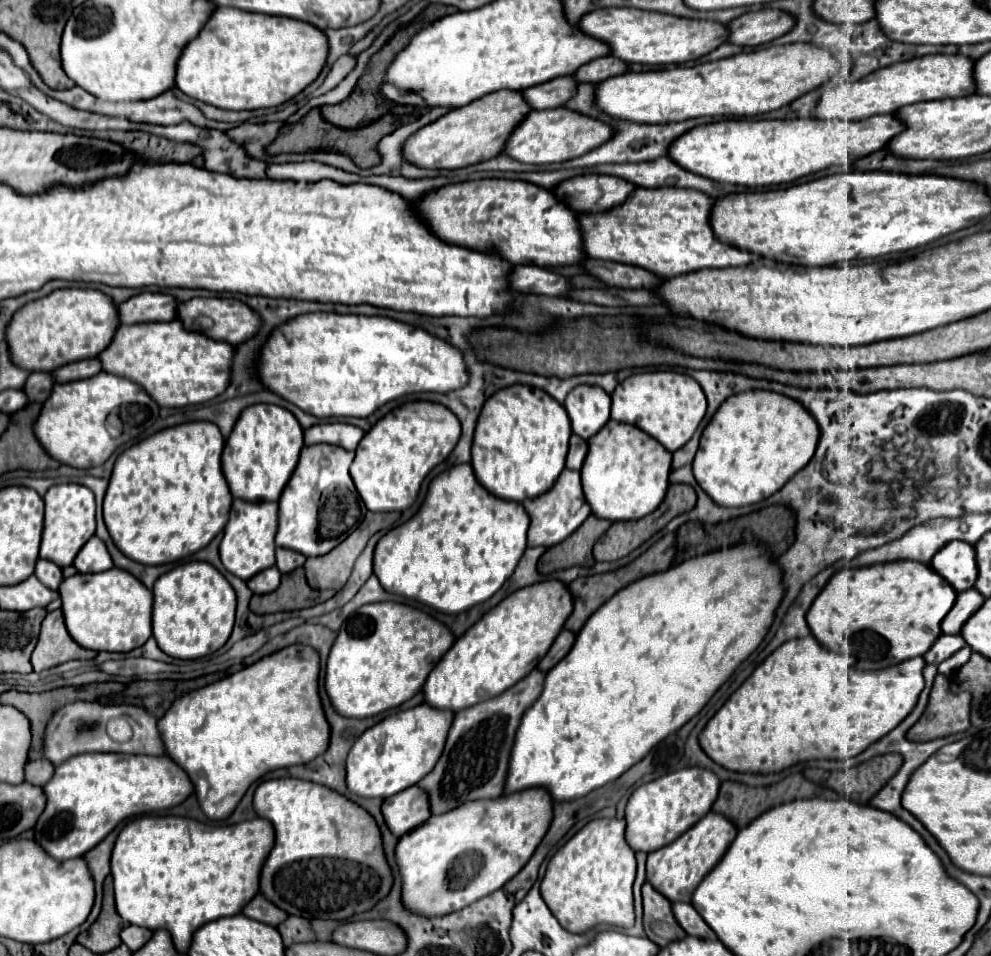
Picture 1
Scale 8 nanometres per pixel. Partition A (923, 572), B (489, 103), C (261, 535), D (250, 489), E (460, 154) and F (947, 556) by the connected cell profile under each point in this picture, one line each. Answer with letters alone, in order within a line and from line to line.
A
B E
C
D
F

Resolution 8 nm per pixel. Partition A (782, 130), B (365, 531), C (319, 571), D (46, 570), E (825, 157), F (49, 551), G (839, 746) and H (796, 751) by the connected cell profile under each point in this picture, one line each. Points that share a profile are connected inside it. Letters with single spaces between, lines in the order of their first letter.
A E
B C
D
F
G H

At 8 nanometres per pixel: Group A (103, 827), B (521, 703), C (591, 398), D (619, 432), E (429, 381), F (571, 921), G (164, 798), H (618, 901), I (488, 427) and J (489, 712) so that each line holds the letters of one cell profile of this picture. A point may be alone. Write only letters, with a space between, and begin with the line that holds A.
A G
B J
C
D
E
F H
I

